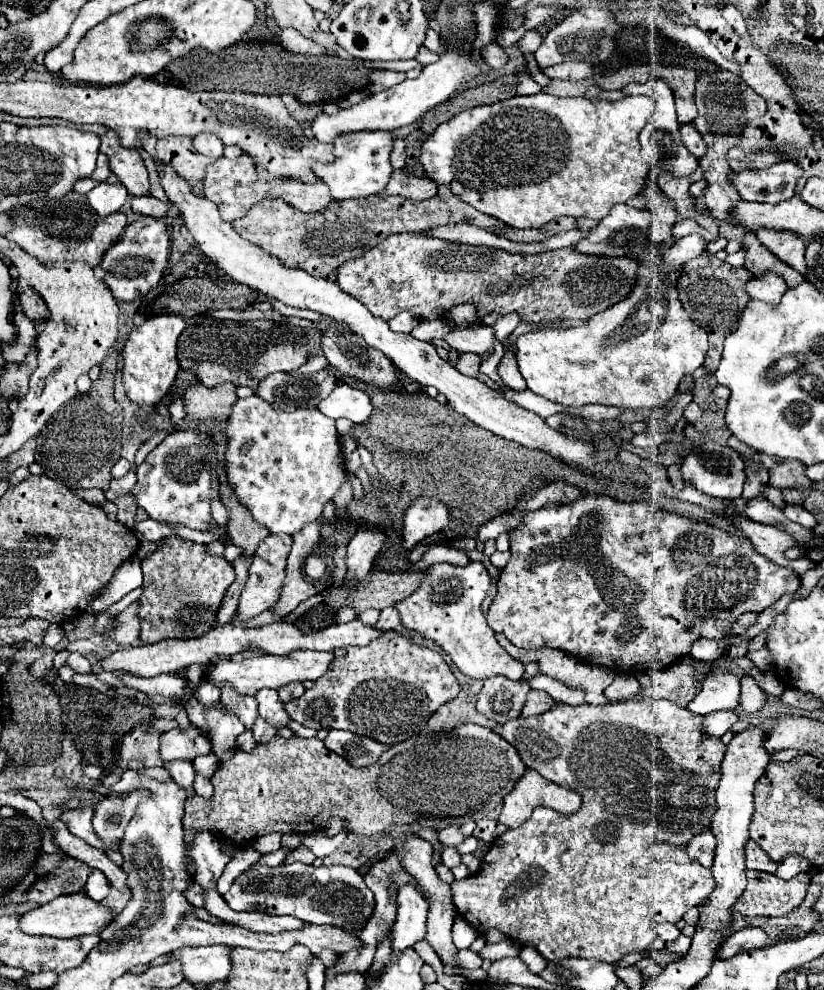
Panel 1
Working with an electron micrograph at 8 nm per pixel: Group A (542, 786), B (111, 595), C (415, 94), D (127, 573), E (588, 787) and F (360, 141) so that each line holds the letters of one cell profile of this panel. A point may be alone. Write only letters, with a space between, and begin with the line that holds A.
A
B D
C
E
F

